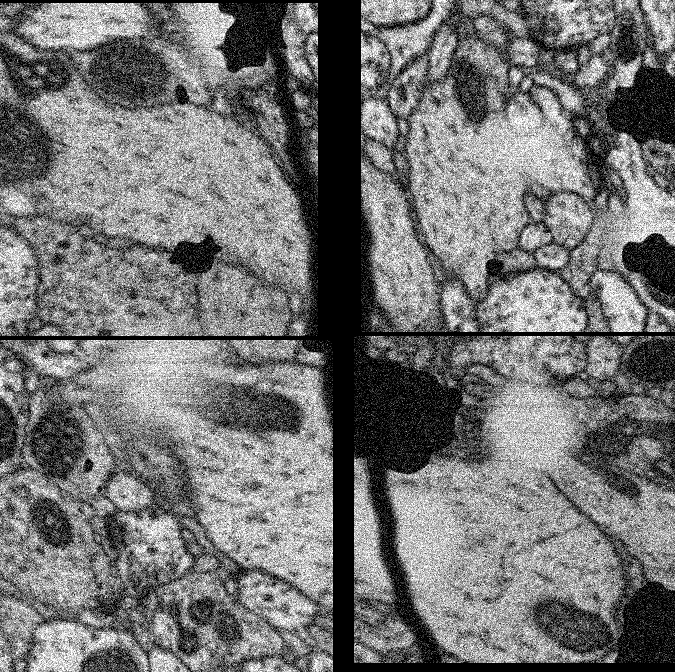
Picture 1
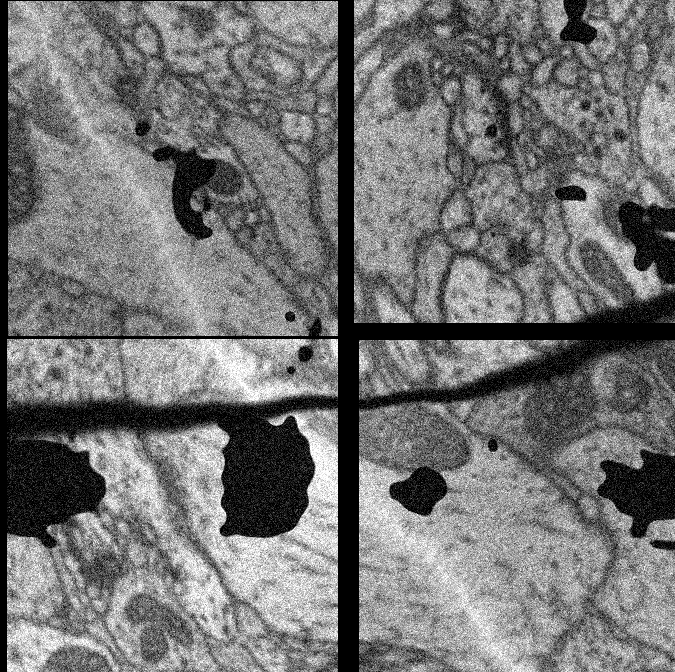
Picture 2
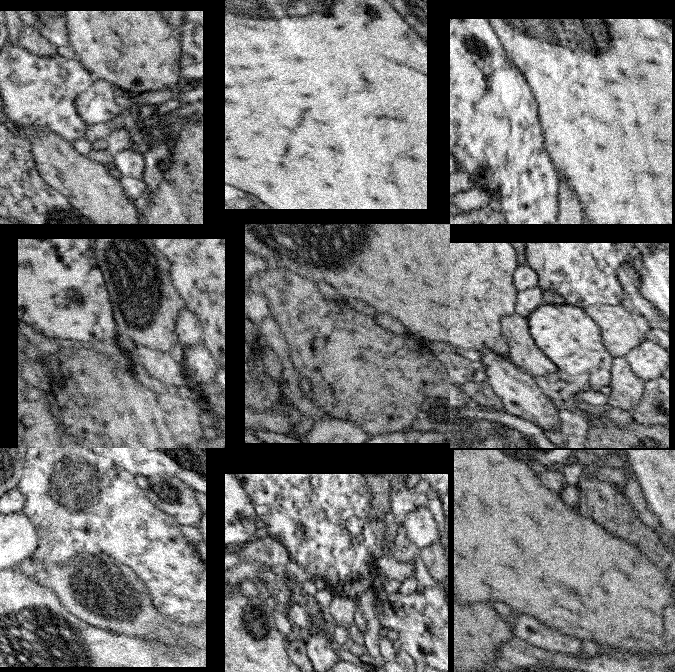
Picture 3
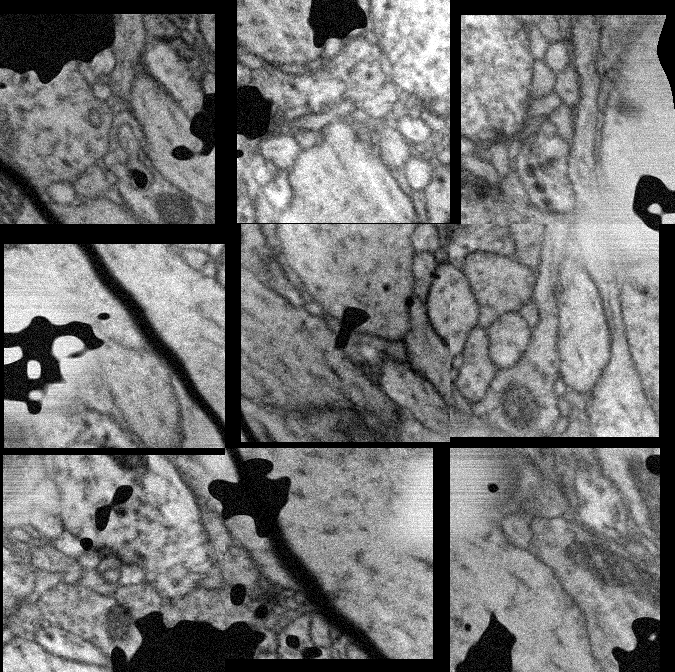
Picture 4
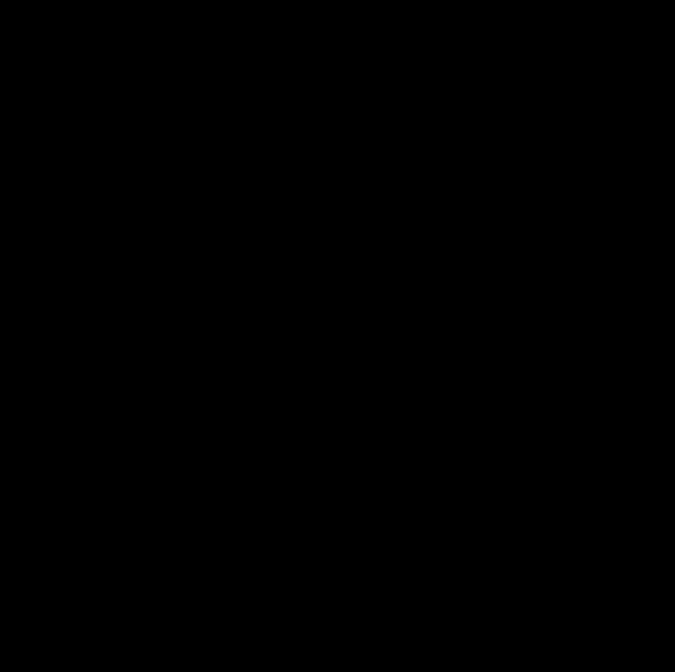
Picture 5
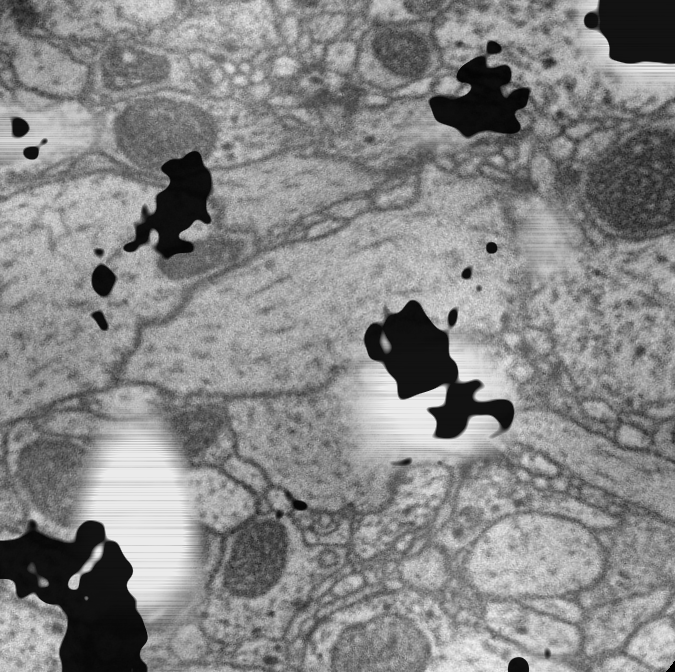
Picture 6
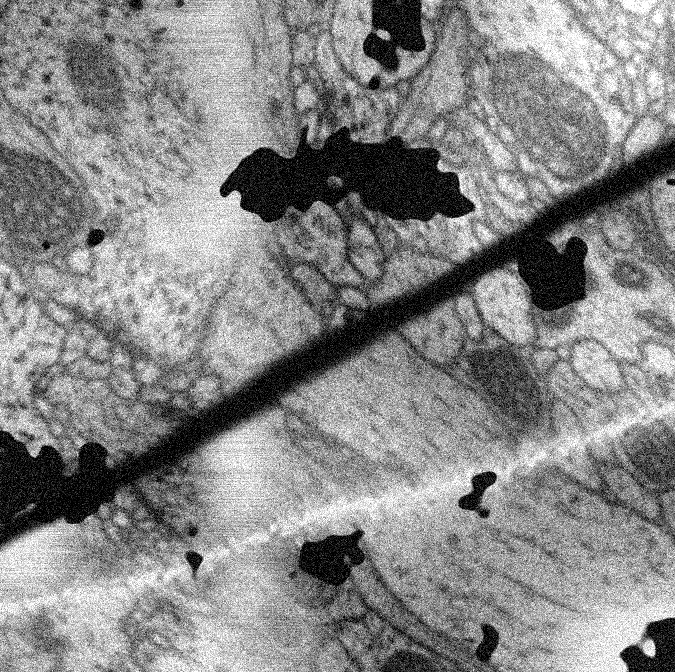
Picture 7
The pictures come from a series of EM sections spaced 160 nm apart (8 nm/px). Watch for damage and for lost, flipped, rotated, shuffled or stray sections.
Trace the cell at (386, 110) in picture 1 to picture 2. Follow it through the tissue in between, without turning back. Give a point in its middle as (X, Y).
(298, 127)

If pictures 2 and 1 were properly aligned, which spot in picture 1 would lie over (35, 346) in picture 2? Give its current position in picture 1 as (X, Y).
(82, 297)

